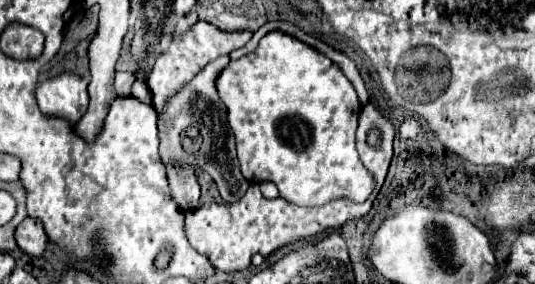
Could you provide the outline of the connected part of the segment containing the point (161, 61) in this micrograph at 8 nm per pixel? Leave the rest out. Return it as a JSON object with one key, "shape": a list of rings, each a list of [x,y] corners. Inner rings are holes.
{"shape":[[[197,22],[189,32],[181,36],[173,36],[173,42],[169,46],[167,54],[161,54],[155,60],[155,66],[147,78],[147,86],[153,92],[153,108],[161,116],[161,112],[167,110],[169,100],[181,92],[211,60],[217,60],[219,56],[227,56],[237,48],[243,48],[251,40],[251,32],[225,32],[219,30],[207,22]]]}

